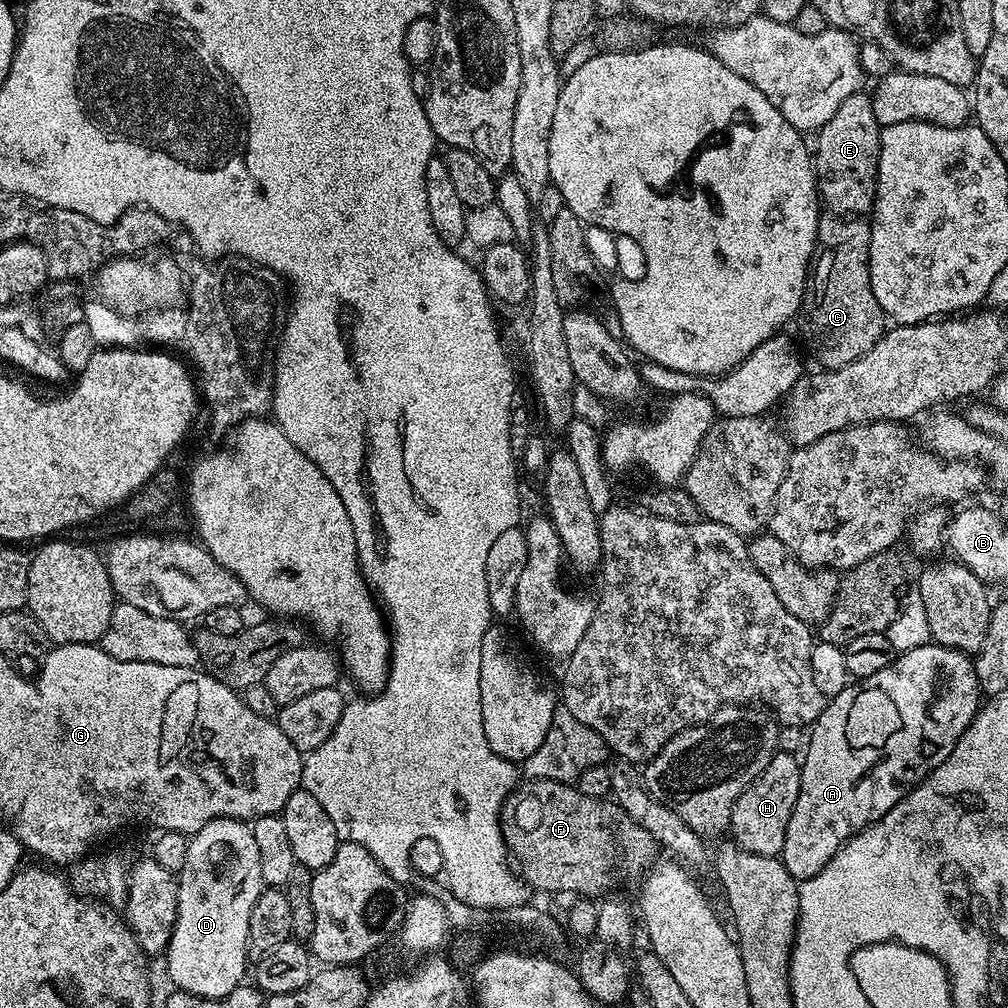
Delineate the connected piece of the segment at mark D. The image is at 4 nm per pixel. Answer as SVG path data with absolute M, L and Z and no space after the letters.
M220 816L202 826L202 830L191 833L186 850L186 866L182 866L176 880L176 921L166 949L168 976L179 991L217 1000L231 994L242 983L245 979L244 967L250 964L250 910L254 910L254 902L258 902L261 890L258 846L247 823Z

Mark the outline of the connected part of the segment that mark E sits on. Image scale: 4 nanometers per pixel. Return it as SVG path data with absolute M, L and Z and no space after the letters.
M861 90L850 94L834 118L819 128L819 151L814 157L816 190L836 214L868 214L876 201L876 175L880 157L880 124L875 120L872 97Z

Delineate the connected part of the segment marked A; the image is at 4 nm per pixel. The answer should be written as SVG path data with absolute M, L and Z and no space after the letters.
M935 642L918 646L918 650L899 653L896 659L890 662L890 666L886 666L886 670L878 670L878 674L870 674L857 679L855 682L849 683L846 690L842 690L836 696L831 697L820 717L810 728L808 747L802 753L802 763L800 765L798 802L794 802L794 814L790 814L790 826L786 826L786 842L782 842L782 850L779 854L779 859L783 860L786 870L792 877L797 882L808 880L818 870L822 870L826 866L826 862L830 862L830 858L834 858L834 854L838 854L840 847L851 836L857 836L863 828L886 815L905 794L915 788L916 785L921 784L935 768L942 766L942 762L946 762L946 758L950 758L958 738L962 738L962 734L970 726L970 722L981 707L980 683L976 677L973 657L969 653L959 652Z

